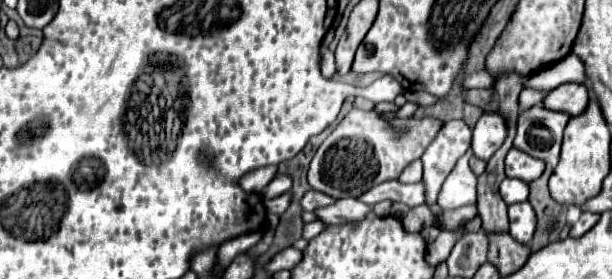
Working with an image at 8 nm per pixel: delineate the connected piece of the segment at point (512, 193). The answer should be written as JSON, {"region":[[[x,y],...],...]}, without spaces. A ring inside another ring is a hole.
{"region":[[[504,179],[500,185],[500,195],[508,205],[514,203],[522,203],[528,199],[528,185],[524,181],[516,181],[516,179]]]}

